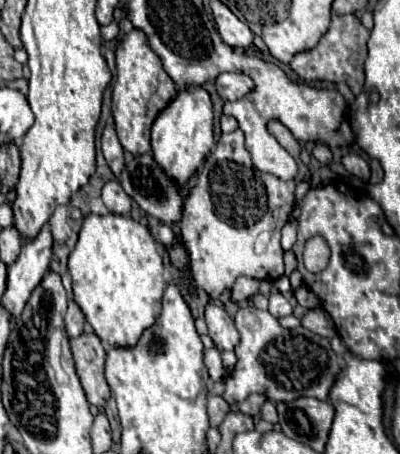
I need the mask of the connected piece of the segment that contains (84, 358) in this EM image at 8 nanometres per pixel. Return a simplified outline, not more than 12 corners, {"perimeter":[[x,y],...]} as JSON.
{"perimeter":[[93,332],[71,340],[77,376],[93,406],[111,396],[107,352]]}

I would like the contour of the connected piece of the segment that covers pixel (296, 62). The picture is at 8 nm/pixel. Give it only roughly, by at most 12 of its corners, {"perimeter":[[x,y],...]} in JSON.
{"perimeter":[[333,14],[317,48],[291,70],[305,82],[363,88],[369,34],[355,14]]}

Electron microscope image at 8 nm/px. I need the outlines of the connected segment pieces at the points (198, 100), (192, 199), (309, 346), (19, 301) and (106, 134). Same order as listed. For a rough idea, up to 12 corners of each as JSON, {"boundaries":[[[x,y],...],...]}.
{"boundaries":[[[203,86],[179,90],[151,126],[153,156],[179,184],[213,142]],[[221,134],[185,204],[195,284],[215,302],[239,276],[283,276],[281,226],[309,178],[257,172]],[[239,306],[227,404],[329,400],[341,366],[325,336]],[[43,226],[7,268],[1,304],[11,324],[49,270],[51,232]],[[105,126],[101,148],[115,176],[121,176],[123,146],[115,128]]]}

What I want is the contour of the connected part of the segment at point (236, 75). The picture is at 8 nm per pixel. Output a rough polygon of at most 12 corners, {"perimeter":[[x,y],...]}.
{"perimeter":[[243,72],[217,76],[223,100],[239,100],[253,92],[253,80]]}

